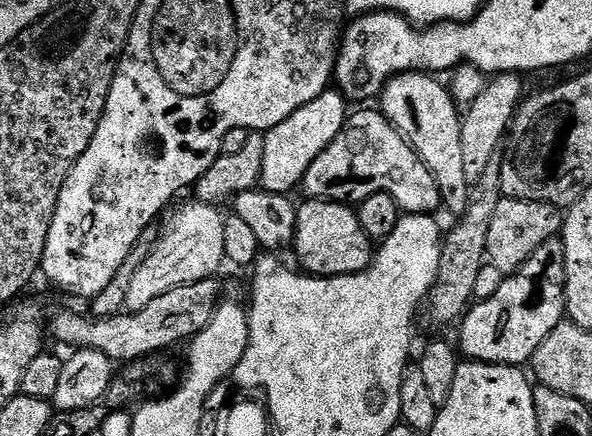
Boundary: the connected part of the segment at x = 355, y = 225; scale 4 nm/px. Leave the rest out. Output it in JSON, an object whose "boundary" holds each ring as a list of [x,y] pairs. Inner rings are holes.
{"boundary":[[[317,198],[297,205],[295,250],[299,269],[317,278],[360,274],[372,265],[374,257],[374,243],[362,232],[355,209],[342,202],[323,202]]]}

